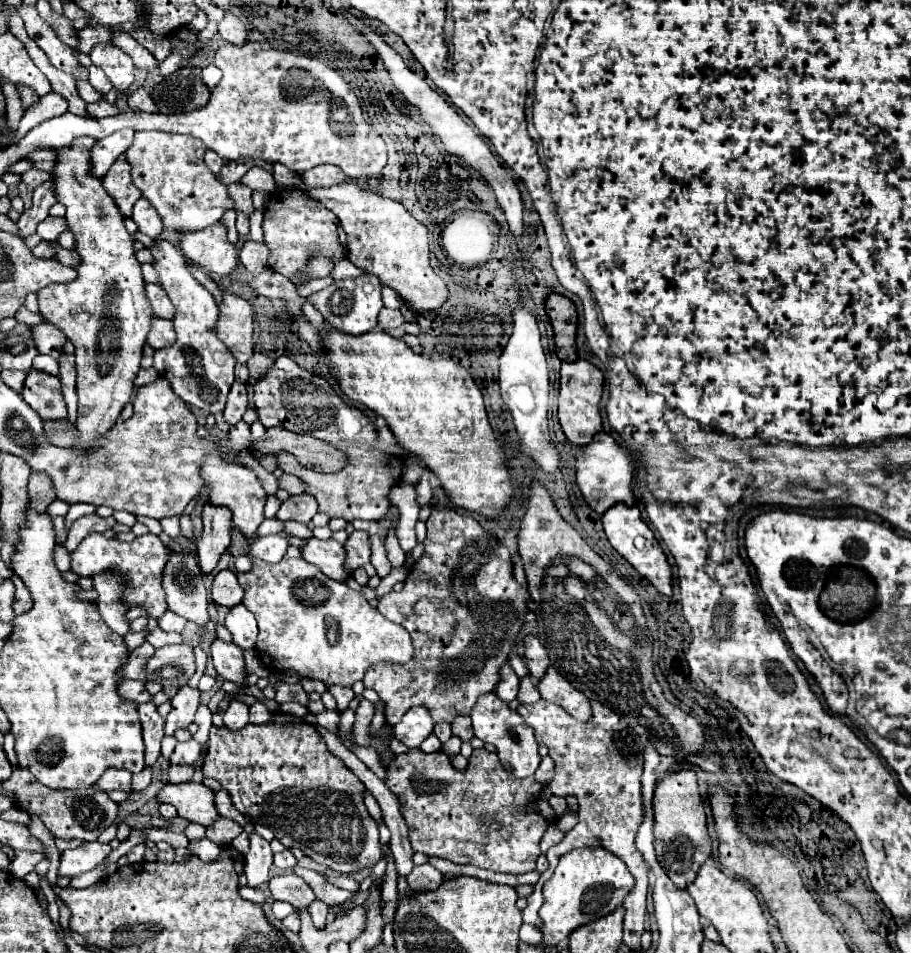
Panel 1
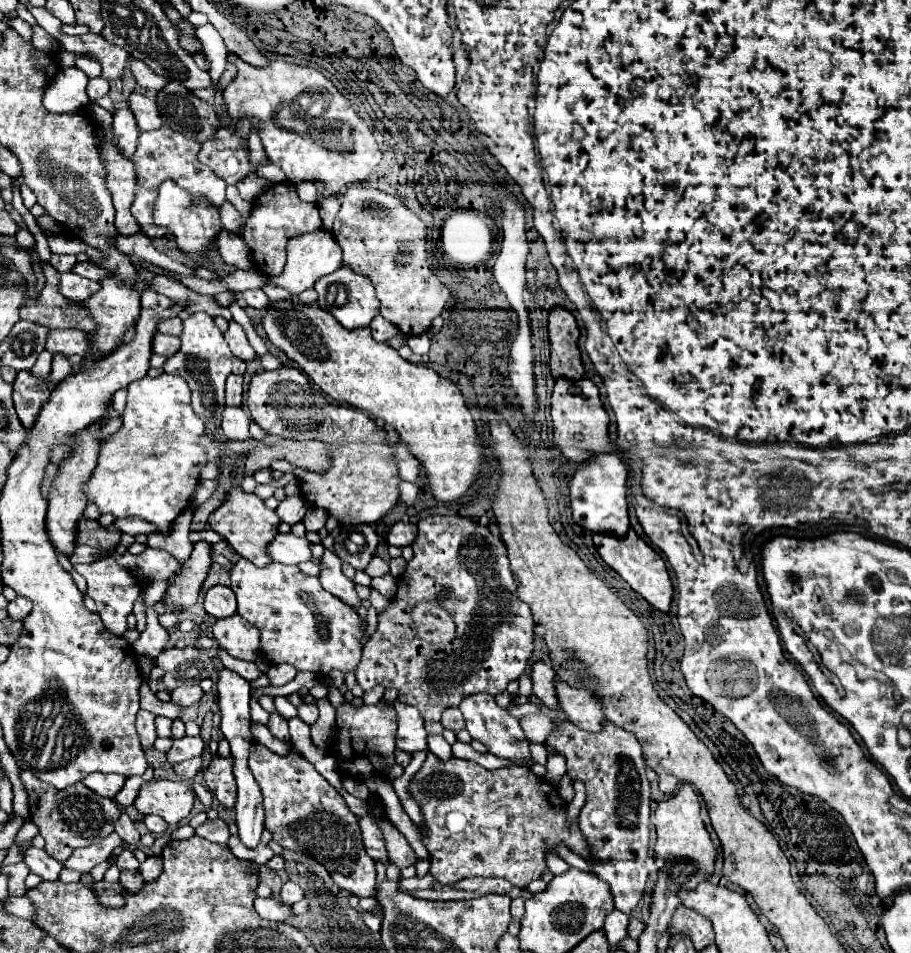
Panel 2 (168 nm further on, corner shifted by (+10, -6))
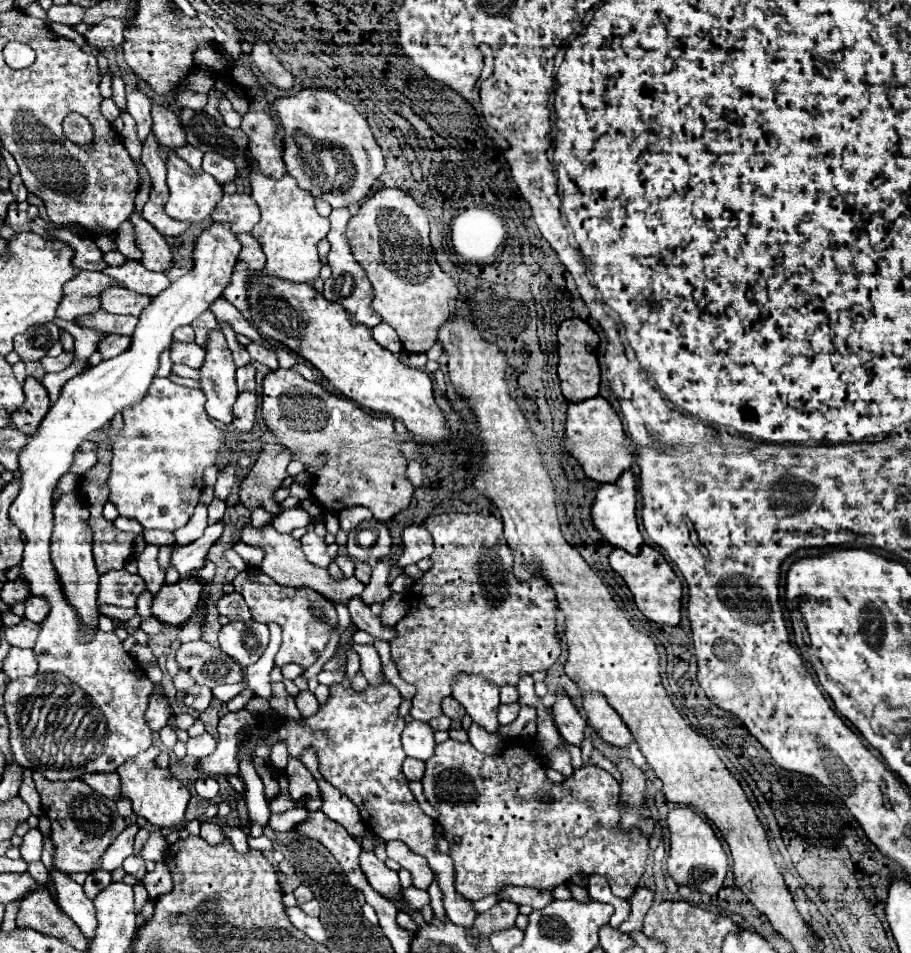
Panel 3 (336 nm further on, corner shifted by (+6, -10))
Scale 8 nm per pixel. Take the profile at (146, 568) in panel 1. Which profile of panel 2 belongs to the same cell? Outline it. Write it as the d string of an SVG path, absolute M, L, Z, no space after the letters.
M146 548L140 556L132 556L130 552L126 552L124 556L112 552L110 554L120 566L132 570L140 580L148 580L148 578L154 578L154 580L160 580L160 578L168 578L170 574L174 574L180 564L178 560L166 552L166 550L158 550L158 548Z

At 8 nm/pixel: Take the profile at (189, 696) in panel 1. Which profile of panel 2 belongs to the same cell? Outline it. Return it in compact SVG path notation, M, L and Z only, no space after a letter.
M180 686L176 690L172 690L172 702L180 704L184 710L192 704L196 704L202 698L204 690L200 686Z

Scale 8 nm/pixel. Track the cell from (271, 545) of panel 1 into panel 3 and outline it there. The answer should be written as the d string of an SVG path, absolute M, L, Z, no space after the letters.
M308 532L302 536L302 552L306 556L306 560L314 566L320 566L320 568L328 568L328 564L332 562L330 556L326 554L326 542L324 538L316 536L314 532Z

